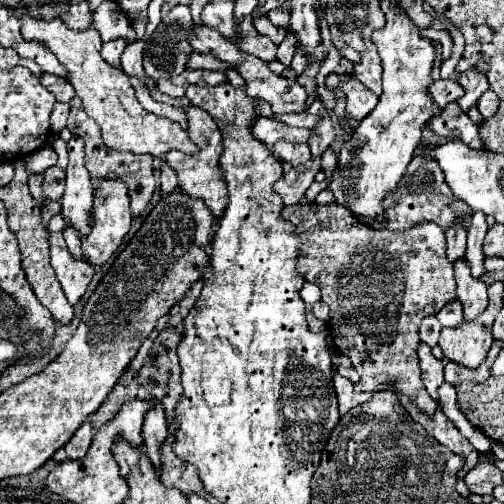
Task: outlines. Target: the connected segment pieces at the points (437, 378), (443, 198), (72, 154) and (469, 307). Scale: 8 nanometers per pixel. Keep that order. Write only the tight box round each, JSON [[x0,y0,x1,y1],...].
[[418,343,444,399],[364,155,458,231],[62,137,92,235],[454,259,488,319]]

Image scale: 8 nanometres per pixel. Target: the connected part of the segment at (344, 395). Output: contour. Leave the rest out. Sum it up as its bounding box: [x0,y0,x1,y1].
[332,371,370,415]

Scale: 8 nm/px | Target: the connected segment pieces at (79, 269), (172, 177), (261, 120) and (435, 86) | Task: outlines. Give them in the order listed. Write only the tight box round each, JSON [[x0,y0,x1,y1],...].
[[50,233,94,305],[160,161,178,191],[254,117,312,147],[428,79,464,109]]

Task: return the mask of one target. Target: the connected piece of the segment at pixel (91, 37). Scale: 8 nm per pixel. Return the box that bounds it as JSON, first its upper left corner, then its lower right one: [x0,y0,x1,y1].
[14,3,198,157]

